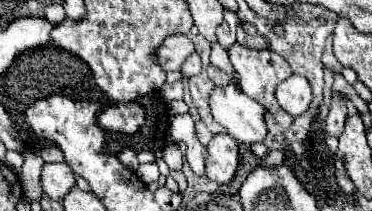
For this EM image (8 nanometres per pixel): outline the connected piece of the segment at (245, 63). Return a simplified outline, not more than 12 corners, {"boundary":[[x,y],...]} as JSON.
{"boundary":[[228,50],[238,86],[284,130],[294,120],[278,106],[276,86],[292,74],[272,50]]}

